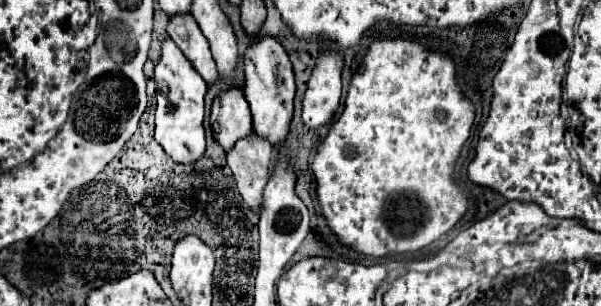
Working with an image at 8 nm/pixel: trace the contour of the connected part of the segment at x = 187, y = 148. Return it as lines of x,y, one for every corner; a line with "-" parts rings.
165,38
161,44
161,58
155,64
157,84
157,112
155,112
155,140
175,162
195,162
205,152
205,130
203,130
203,112
205,112
205,90
207,84
193,68
193,64
183,56
177,44
171,38

